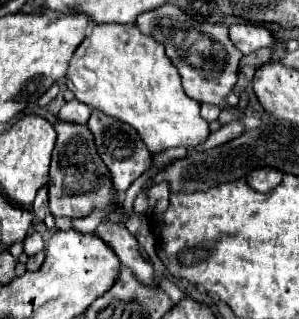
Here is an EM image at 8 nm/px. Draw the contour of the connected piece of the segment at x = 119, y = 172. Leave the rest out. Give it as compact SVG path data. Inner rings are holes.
M93 112L87 126L89 126L89 130L93 130L97 152L101 156L101 160L105 162L105 166L109 168L111 184L117 194L125 192L135 182L135 178L139 178L141 174L145 174L147 170L153 168L153 154L147 150L145 142L139 138L139 134L129 124L125 124L117 118L109 118L101 112Z

